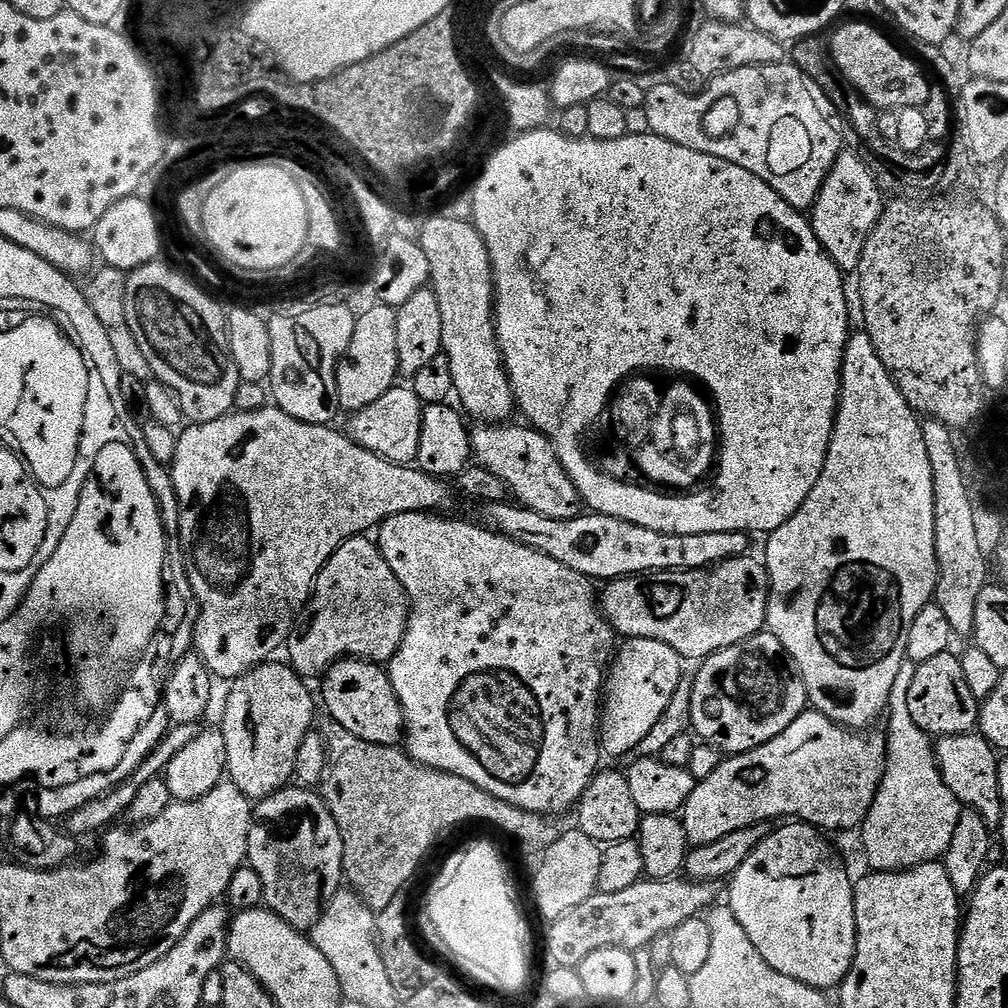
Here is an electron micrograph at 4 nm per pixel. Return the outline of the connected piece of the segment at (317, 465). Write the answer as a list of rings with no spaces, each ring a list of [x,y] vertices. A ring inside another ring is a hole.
[[[266,406],[257,412],[233,411],[227,416],[218,418],[214,422],[192,424],[179,433],[176,441],[176,453],[170,465],[174,494],[180,511],[178,539],[180,548],[184,551],[184,572],[188,575],[188,584],[192,587],[191,595],[195,597],[197,613],[196,627],[192,629],[192,642],[195,655],[202,658],[213,677],[220,676],[225,682],[231,682],[240,676],[245,676],[251,668],[257,668],[262,663],[271,661],[276,651],[283,649],[288,642],[288,635],[296,617],[300,615],[305,604],[312,596],[312,589],[316,586],[316,579],[326,566],[326,562],[350,538],[363,536],[379,529],[385,520],[394,514],[410,514],[411,512],[430,512],[444,510],[452,500],[452,492],[448,489],[447,479],[431,476],[419,466],[395,464],[352,441],[351,436],[343,431],[335,432],[335,427],[327,424],[307,424],[298,422],[298,418],[290,418],[282,409]]]

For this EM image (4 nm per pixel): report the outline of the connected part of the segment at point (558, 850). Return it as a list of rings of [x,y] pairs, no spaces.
[[[566,830],[561,834],[534,868],[536,877],[532,880],[532,896],[536,899],[537,910],[545,916],[545,921],[557,920],[593,896],[598,890],[598,870],[601,866],[601,845],[591,840],[585,832]]]

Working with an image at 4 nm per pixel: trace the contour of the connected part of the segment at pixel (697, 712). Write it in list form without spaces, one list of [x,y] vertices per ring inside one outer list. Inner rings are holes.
[[[770,631],[718,650],[697,668],[692,680],[691,731],[722,754],[740,756],[778,738],[809,707],[802,674]]]

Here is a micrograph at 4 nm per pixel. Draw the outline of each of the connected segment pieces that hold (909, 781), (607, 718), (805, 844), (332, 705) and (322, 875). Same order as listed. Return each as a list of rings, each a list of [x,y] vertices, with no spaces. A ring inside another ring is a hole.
[[[905,658],[888,699],[888,753],[884,759],[884,777],[862,825],[864,856],[868,859],[867,867],[873,872],[901,872],[919,864],[939,861],[948,853],[954,826],[958,826],[962,811],[960,801],[950,786],[946,786],[936,763],[933,737],[923,732],[910,714],[908,695],[915,673],[915,662]]]
[[[629,639],[619,645],[618,651],[607,669],[602,689],[598,731],[600,750],[605,757],[624,756],[627,752],[635,753],[638,742],[642,742],[642,738],[646,738],[646,734],[650,734],[650,730],[654,730],[654,726],[658,726],[658,718],[662,718],[666,706],[670,706],[670,698],[674,698],[674,690],[678,690],[678,682],[682,678],[680,664],[682,665],[682,657],[674,650],[670,650],[670,646],[657,640]]]
[[[788,822],[777,832],[769,831],[764,840],[732,873],[727,907],[732,908],[742,929],[746,930],[767,965],[798,982],[821,990],[839,989],[852,969],[856,953],[856,915],[854,914],[854,880],[848,877],[842,861],[828,845],[829,837],[821,829],[803,822]]]
[[[345,658],[339,660],[338,663],[332,664],[328,667],[327,672],[322,677],[324,683],[324,704],[322,700],[322,708],[328,711],[327,715],[334,722],[338,722],[338,726],[346,726],[346,730],[350,730],[350,734],[354,734],[354,738],[362,738],[366,742],[374,742],[375,744],[387,744],[389,746],[396,746],[401,743],[402,737],[405,735],[404,731],[404,711],[400,705],[400,699],[394,694],[394,686],[390,682],[387,671],[381,665],[374,664],[370,660],[358,660],[355,658]]]
[[[289,786],[279,788],[274,794],[259,801],[252,810],[247,863],[258,870],[258,878],[262,878],[264,904],[268,911],[281,916],[290,927],[302,933],[312,929],[324,913],[324,905],[330,893],[339,889],[344,880],[342,834],[338,830],[338,822],[334,822],[330,810],[324,805],[323,795],[308,786]]]

